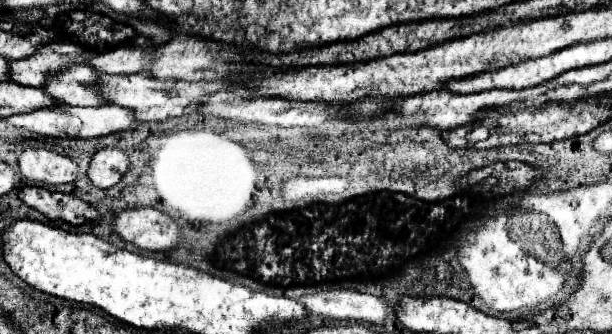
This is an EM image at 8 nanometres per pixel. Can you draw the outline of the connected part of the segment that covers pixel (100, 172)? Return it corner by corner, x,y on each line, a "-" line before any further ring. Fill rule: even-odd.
109,146
109,148
99,150
93,156
87,174
89,174
89,180
97,188
111,188
121,180
121,176
129,170
129,166
131,162
129,162
127,152
121,148

